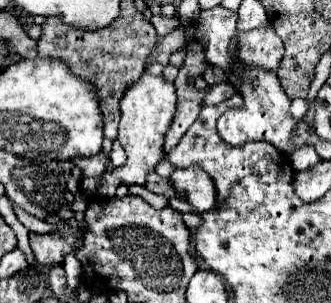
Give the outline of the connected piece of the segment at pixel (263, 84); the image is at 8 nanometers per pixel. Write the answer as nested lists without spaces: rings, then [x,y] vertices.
[[[232,62],[232,70],[226,70],[228,80],[236,86],[236,90],[244,96],[242,110],[228,110],[217,121],[217,129],[224,142],[232,146],[242,146],[252,140],[266,140],[274,144],[280,152],[290,154],[290,132],[296,120],[290,116],[290,98],[284,94],[278,78],[270,70],[244,68],[238,62]]]

